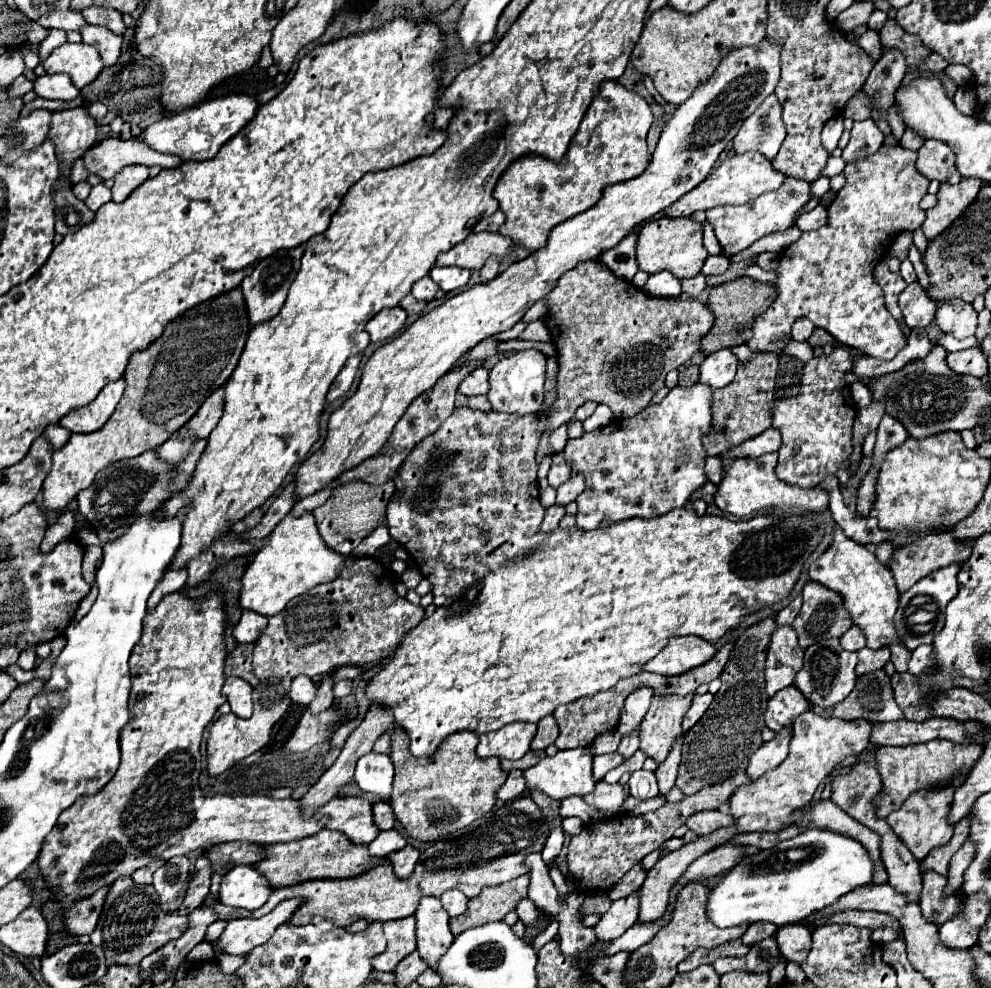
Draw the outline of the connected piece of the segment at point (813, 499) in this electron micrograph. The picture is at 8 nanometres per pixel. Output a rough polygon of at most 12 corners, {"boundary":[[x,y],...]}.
{"boundary":[[777,453],[723,469],[715,505],[737,517],[799,505],[823,511],[827,491],[783,483]]}

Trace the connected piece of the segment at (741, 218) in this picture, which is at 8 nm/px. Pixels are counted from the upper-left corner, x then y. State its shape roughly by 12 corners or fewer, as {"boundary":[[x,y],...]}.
{"boundary":[[787,185],[745,205],[707,211],[723,255],[785,231],[811,199],[811,185]]}

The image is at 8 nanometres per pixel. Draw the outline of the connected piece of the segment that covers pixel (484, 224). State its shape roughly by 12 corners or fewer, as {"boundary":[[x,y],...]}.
{"boundary":[[503,211],[481,219],[473,231],[497,233],[505,221]]}

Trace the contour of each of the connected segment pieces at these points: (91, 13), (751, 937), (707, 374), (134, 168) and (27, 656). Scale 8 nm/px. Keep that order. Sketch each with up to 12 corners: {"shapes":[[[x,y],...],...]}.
{"shapes":[[[111,7],[83,11],[89,25],[125,33],[121,13]],[[751,923],[741,937],[745,945],[755,945],[773,937],[773,923]],[[731,349],[707,355],[699,383],[721,389],[733,381],[737,357]],[[123,167],[115,177],[113,201],[125,201],[149,177],[149,167]],[[29,647],[19,655],[19,665],[25,671],[35,667],[35,649]]]}

